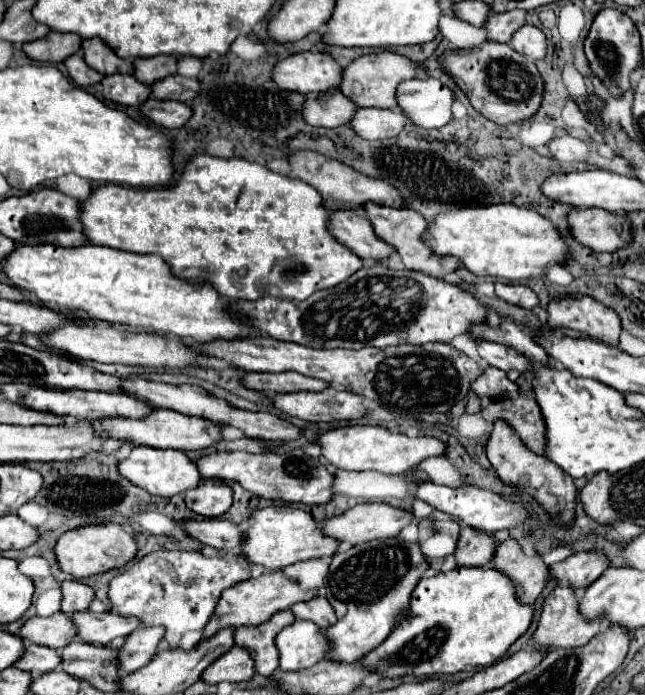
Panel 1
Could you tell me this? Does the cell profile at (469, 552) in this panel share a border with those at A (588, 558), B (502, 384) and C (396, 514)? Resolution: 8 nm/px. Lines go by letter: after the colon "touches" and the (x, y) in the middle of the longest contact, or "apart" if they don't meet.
A: apart
B: apart
C: apart

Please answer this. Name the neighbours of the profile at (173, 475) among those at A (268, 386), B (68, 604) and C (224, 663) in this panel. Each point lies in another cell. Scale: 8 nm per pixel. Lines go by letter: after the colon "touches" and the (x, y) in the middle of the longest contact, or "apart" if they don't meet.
A: apart
B: apart
C: apart

